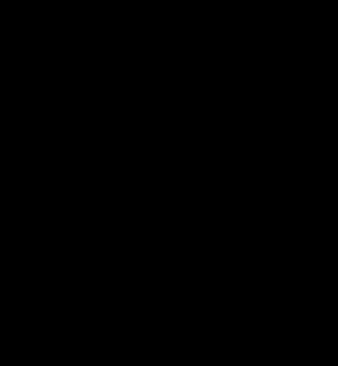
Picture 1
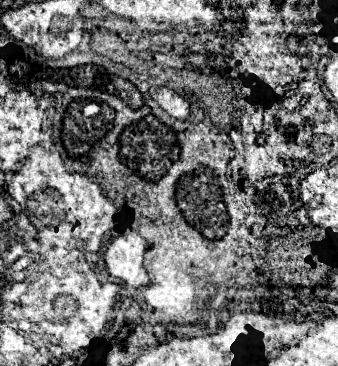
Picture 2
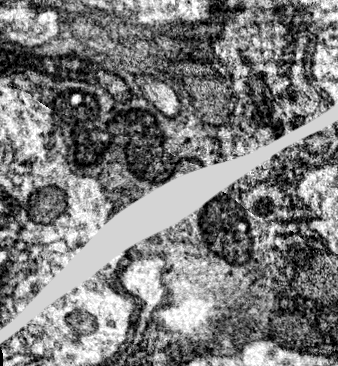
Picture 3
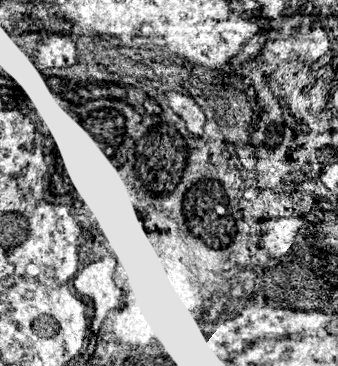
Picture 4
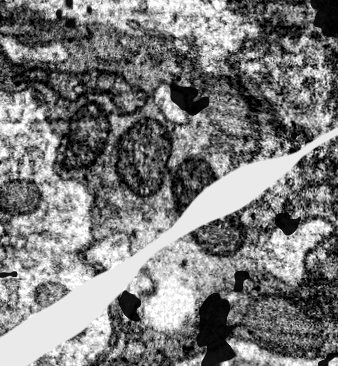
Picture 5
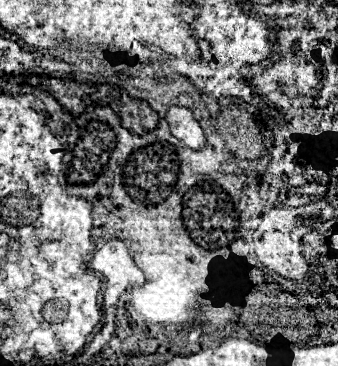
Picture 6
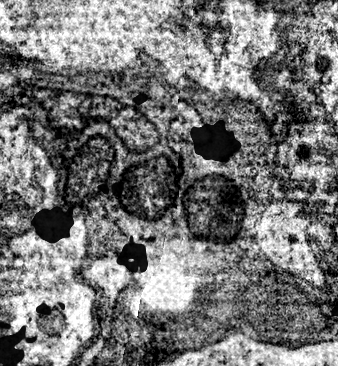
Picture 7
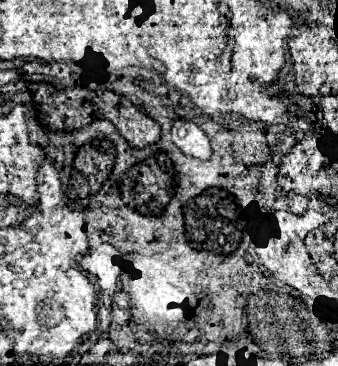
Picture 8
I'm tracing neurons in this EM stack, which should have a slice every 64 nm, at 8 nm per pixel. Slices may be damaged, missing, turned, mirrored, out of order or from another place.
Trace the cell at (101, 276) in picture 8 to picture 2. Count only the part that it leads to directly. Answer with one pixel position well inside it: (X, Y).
(124, 257)

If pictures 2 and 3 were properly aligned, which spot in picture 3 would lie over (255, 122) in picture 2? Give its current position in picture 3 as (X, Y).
(240, 112)

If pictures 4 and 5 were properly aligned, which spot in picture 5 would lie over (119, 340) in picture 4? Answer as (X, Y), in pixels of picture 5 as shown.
(151, 327)

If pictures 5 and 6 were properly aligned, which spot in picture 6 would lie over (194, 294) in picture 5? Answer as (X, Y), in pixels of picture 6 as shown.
(190, 288)

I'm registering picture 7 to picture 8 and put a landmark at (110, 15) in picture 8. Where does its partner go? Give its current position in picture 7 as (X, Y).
(108, 24)

